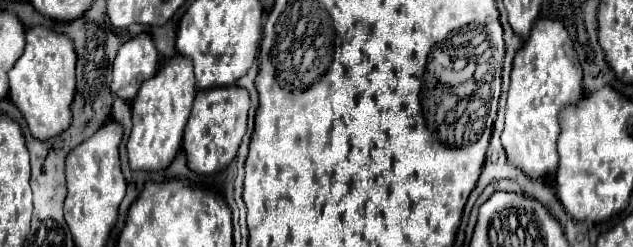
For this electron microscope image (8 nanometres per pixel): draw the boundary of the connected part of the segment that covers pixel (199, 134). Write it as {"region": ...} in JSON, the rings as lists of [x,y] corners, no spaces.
{"region":[[[239,86],[209,88],[207,92],[197,92],[189,122],[183,134],[183,152],[187,154],[187,166],[197,174],[215,174],[225,170],[237,156],[241,138],[247,130],[249,94]]]}

